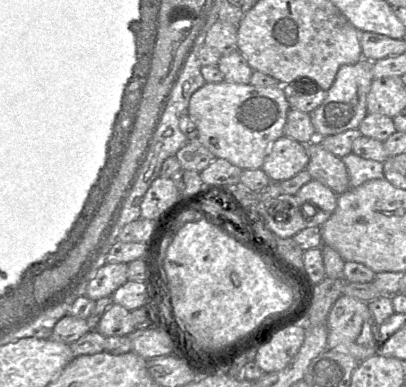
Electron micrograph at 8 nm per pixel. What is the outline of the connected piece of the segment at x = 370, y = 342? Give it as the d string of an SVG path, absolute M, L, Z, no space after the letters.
M347 295L335 301L326 321L327 349L344 351L358 361L377 354L378 325L368 303Z

